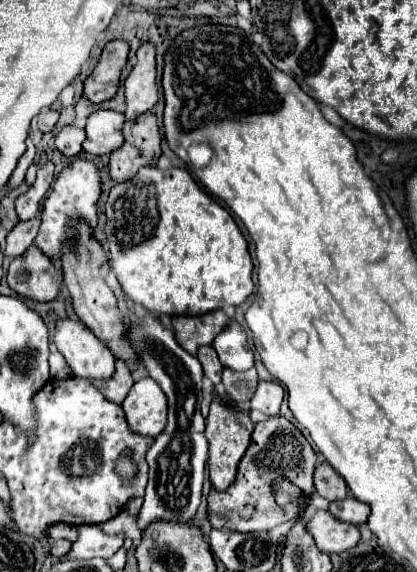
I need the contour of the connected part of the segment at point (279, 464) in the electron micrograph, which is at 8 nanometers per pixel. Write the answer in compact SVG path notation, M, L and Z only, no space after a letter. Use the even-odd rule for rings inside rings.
M282 415L268 417L266 421L256 423L252 443L238 465L238 475L234 483L226 491L212 489L208 495L208 517L212 527L224 531L228 529L228 531L252 533L252 531L270 531L282 523L296 521L306 511L314 495L314 481L312 481L314 469L316 469L316 453L294 423L290 423ZM282 479L288 479L296 487L300 487L304 495L302 503L288 503L286 507L280 507L274 501L272 485Z

